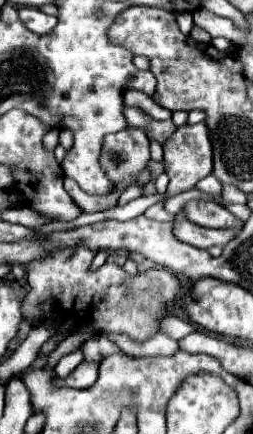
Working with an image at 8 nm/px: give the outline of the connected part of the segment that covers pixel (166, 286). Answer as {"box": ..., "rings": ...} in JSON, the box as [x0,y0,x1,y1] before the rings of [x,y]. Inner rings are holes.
{"box":[21,245,183,343],"rings":[[[73,245],[73,247],[59,247],[51,251],[49,255],[35,259],[25,265],[29,293],[23,299],[21,313],[29,323],[45,323],[51,321],[57,331],[93,331],[95,335],[127,335],[129,339],[143,343],[151,337],[155,337],[161,327],[161,319],[171,315],[171,307],[177,301],[177,295],[181,293],[183,285],[181,281],[169,271],[169,269],[149,269],[145,273],[127,275],[123,267],[115,263],[105,263],[97,271],[91,271],[91,261],[97,251],[87,249],[85,245]]]}

